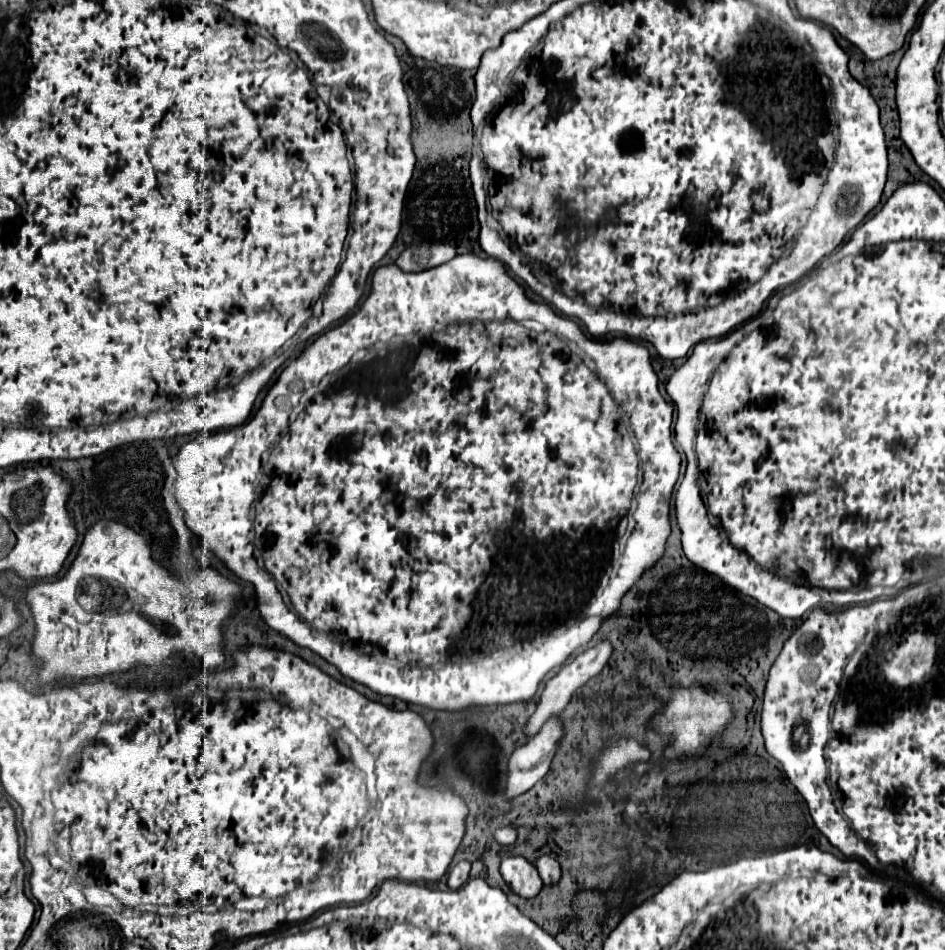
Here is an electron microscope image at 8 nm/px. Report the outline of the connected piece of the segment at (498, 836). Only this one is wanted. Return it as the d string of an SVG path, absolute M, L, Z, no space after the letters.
M499 828L499 830L495 830L495 840L503 846L513 844L515 842L515 830L513 828Z

